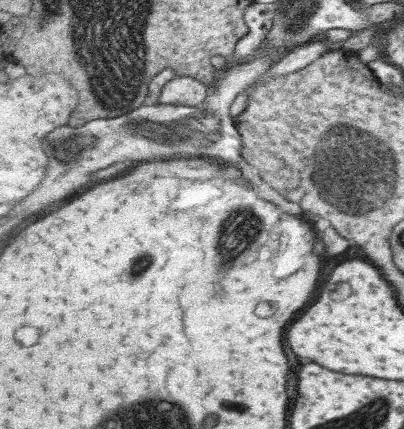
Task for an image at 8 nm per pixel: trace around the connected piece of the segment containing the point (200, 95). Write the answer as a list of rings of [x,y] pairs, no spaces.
[[[177,76],[165,86],[159,102],[204,108],[208,94],[210,94],[210,87],[206,83],[188,76]]]

